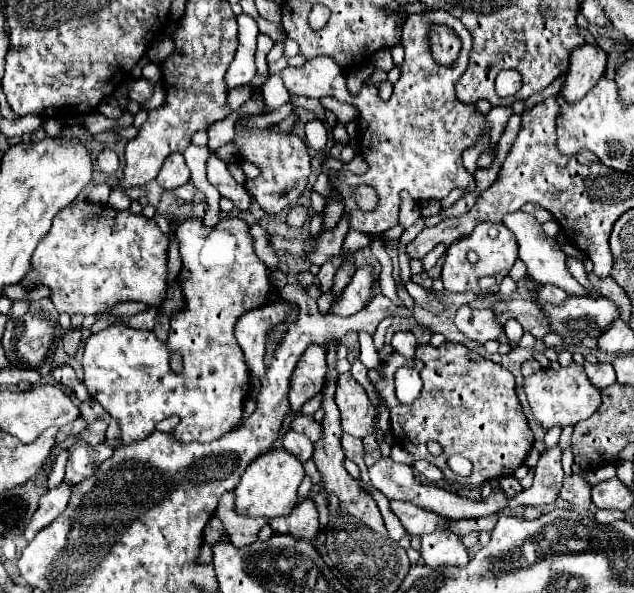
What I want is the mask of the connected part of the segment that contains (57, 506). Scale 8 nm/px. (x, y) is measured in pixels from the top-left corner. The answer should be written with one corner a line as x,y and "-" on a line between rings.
61,483
59,487
47,491
43,497
41,497
41,503
39,503
39,509
35,511
33,519
29,521
27,529
25,529
25,539
31,541
39,529
47,527
49,523
53,523
67,507
67,501
69,501
69,495
71,495
71,487

